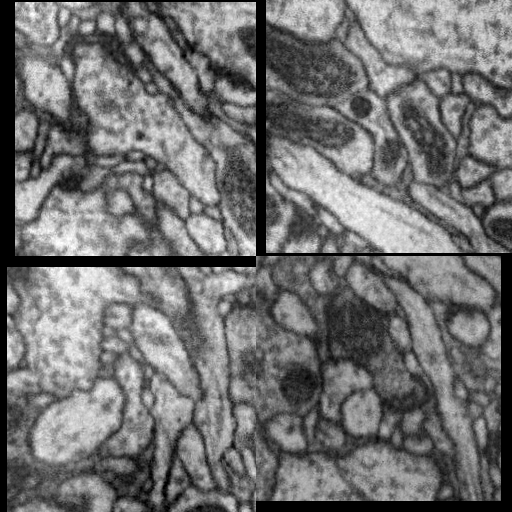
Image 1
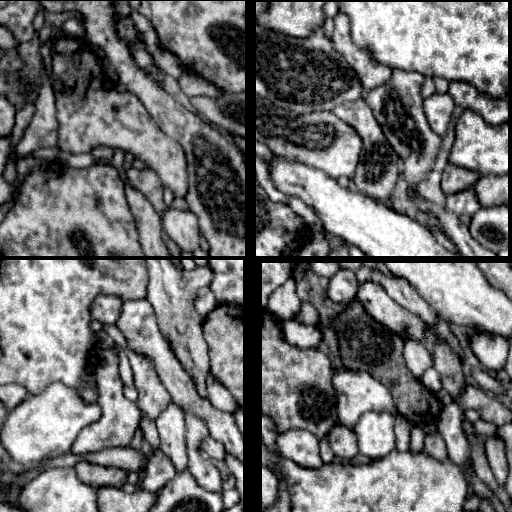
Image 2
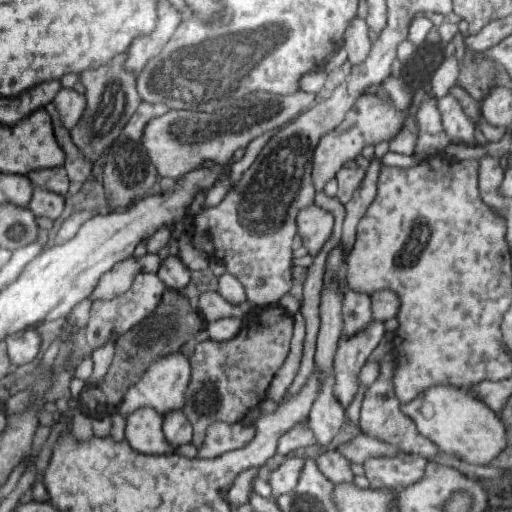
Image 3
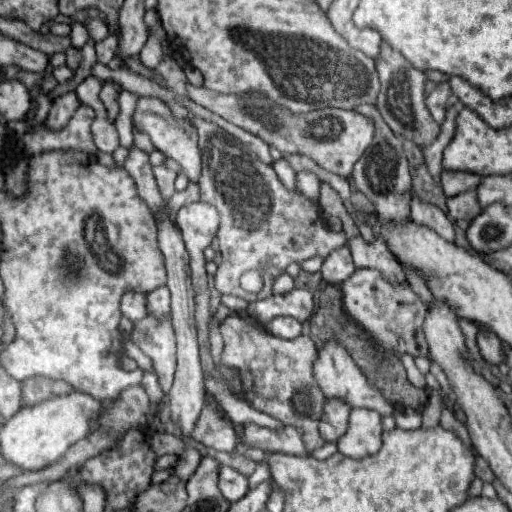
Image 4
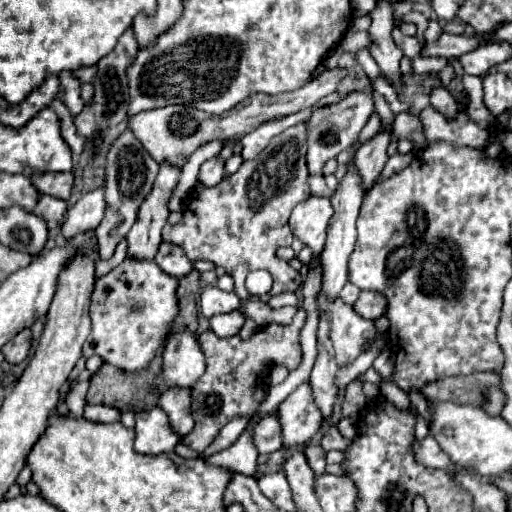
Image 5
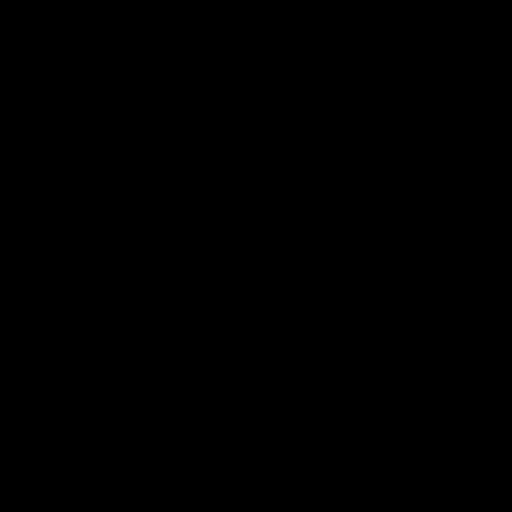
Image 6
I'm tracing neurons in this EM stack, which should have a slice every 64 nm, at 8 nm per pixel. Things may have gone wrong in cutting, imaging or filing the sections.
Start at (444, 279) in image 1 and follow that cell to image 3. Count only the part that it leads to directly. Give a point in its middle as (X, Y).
(52, 284)

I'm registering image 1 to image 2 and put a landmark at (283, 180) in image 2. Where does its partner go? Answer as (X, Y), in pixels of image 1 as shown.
(298, 175)

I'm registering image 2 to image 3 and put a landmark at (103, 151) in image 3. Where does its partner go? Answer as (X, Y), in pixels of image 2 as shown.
(403, 152)

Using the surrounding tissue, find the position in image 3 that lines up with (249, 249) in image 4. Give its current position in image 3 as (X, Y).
(262, 249)

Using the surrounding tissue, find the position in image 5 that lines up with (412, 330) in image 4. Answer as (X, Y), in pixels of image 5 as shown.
(99, 330)

